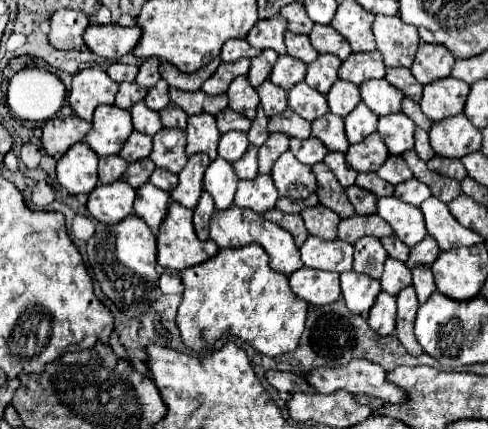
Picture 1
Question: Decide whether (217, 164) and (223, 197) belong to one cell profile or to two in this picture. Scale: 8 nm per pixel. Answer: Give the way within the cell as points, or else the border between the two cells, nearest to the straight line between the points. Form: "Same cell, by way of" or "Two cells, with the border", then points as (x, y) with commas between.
Same cell, by way of (225, 188)

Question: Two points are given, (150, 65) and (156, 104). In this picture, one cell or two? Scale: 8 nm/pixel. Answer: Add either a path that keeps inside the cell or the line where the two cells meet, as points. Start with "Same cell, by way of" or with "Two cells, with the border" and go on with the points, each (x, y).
Two cells, with the border (149, 90), (152, 87), (154, 87), (154, 85), (156, 85), (156, 83), (161, 78)

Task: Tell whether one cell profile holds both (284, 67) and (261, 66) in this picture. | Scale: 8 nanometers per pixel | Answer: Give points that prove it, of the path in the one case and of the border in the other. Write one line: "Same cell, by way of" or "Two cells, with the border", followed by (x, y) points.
Two cells, with the border (269, 78), (272, 69), (274, 68), (274, 63), (276, 63), (279, 56)

